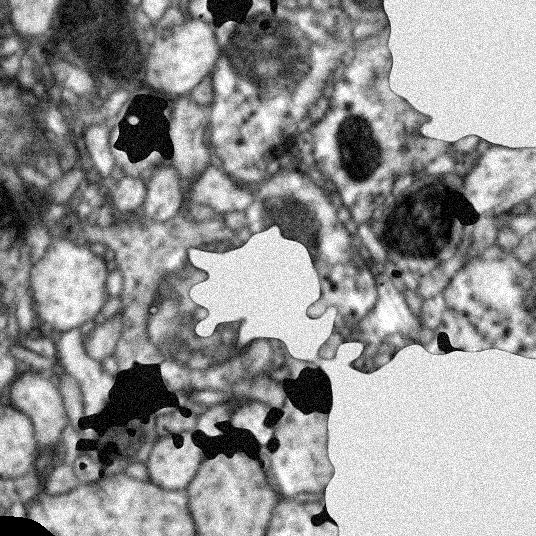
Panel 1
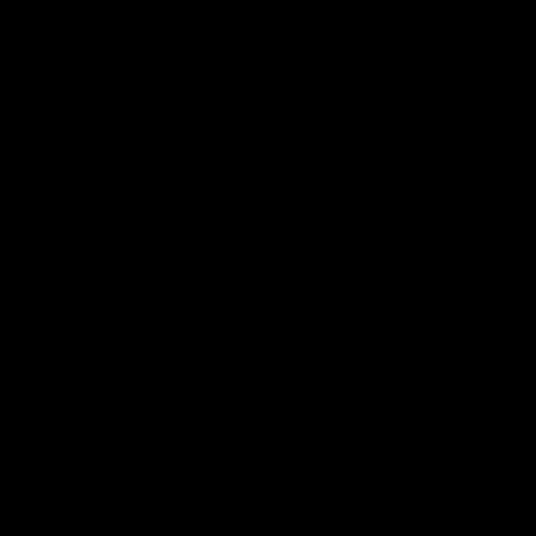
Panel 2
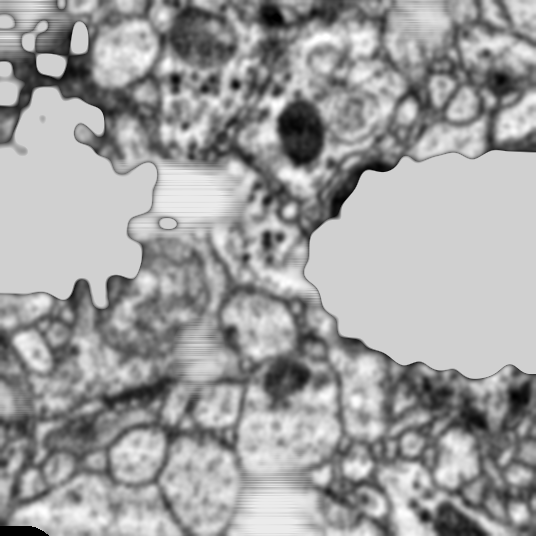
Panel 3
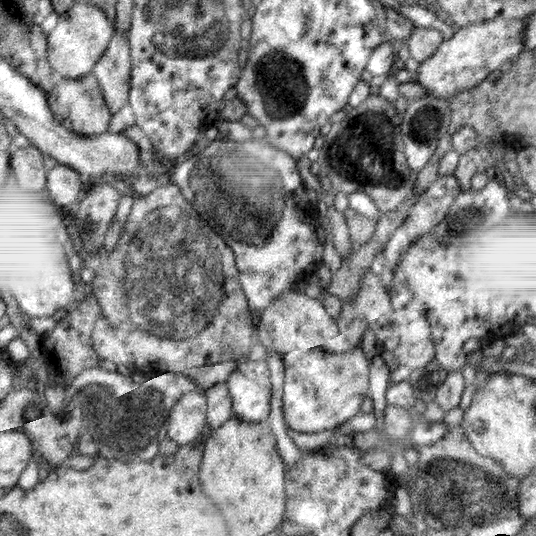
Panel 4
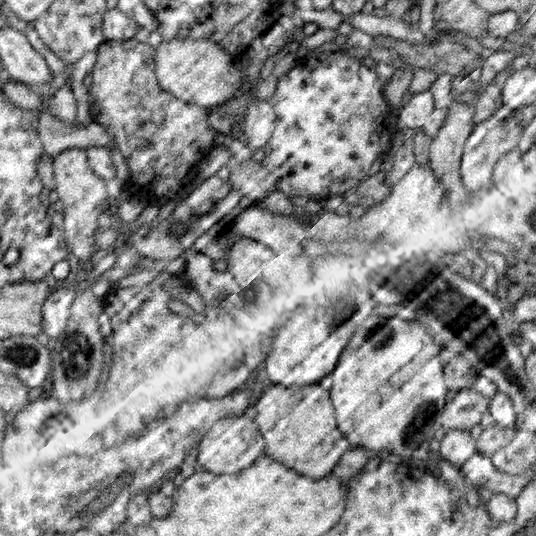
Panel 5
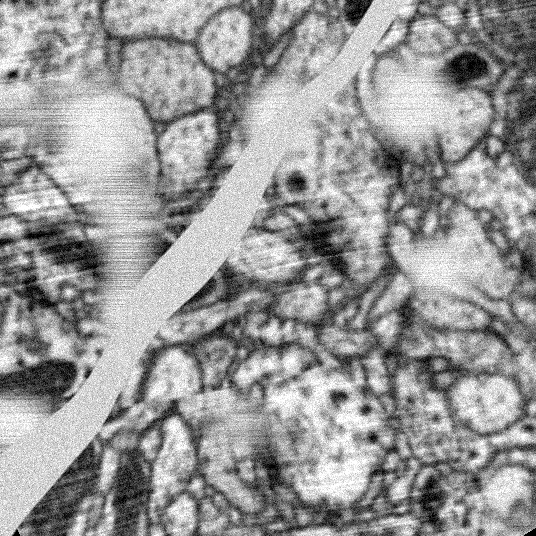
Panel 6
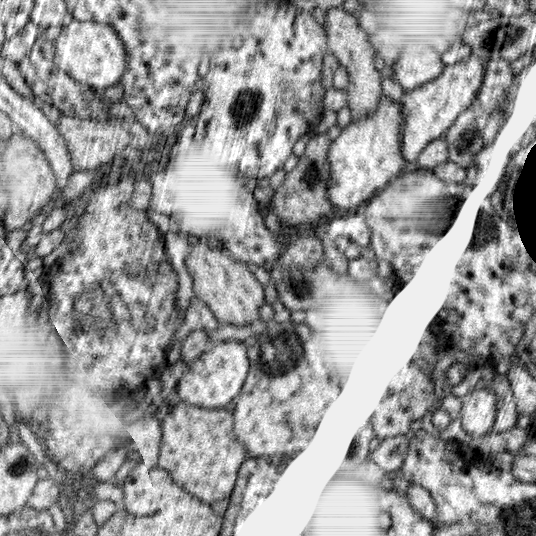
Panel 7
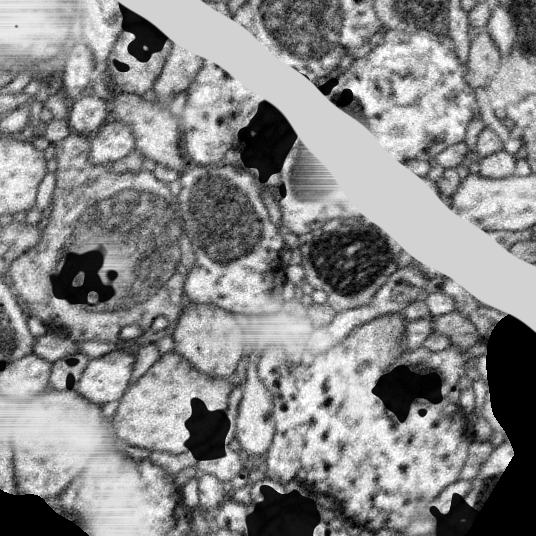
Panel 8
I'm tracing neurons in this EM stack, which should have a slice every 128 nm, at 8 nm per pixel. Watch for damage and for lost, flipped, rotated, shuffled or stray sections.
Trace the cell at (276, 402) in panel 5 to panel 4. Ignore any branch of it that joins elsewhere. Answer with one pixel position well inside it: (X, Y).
(242, 472)

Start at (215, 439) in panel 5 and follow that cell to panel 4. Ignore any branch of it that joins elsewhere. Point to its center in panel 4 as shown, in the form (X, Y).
(188, 419)

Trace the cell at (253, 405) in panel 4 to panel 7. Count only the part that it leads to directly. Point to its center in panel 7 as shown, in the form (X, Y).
(214, 381)

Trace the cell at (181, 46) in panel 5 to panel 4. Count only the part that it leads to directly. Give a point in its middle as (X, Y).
(82, 37)

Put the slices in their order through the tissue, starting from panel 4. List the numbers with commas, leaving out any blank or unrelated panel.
4, 8, 1, 3, 7, 6, 5

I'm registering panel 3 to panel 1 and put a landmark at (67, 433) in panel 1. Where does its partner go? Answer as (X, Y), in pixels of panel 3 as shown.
(32, 434)

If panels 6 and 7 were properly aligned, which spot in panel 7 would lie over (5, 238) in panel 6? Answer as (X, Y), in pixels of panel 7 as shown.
(442, 370)

